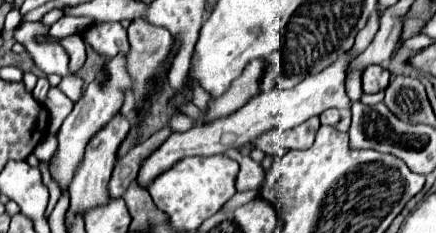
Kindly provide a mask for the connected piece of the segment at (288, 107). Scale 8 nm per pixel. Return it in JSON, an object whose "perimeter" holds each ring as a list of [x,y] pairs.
{"perimeter":[[[349,53],[341,55],[333,65],[329,65],[321,73],[305,77],[305,81],[301,81],[293,89],[285,89],[285,91],[273,89],[273,91],[267,91],[267,93],[259,93],[245,107],[231,113],[229,117],[217,119],[211,125],[193,127],[185,133],[173,133],[151,157],[145,159],[145,163],[141,165],[137,181],[143,187],[147,187],[155,177],[165,173],[169,167],[173,167],[173,163],[177,163],[179,159],[183,159],[187,155],[219,155],[219,153],[223,153],[231,147],[247,145],[249,141],[253,141],[255,137],[259,137],[261,133],[265,133],[273,127],[291,129],[291,127],[297,127],[297,125],[305,123],[307,119],[311,119],[315,115],[321,115],[327,109],[347,111],[351,107],[351,99],[345,93],[347,67],[349,67]]]}

